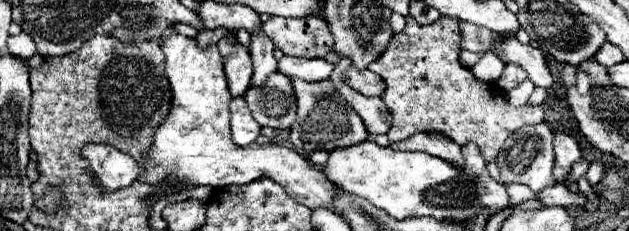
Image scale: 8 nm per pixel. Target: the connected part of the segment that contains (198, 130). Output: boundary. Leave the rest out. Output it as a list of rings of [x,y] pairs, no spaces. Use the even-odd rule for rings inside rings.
[[[173,34],[163,40],[161,50],[165,54],[165,74],[171,84],[173,100],[169,114],[155,128],[149,154],[145,154],[141,160],[135,160],[133,156],[123,154],[109,144],[87,144],[81,150],[81,156],[89,160],[93,180],[103,194],[129,188],[133,182],[145,182],[153,188],[159,188],[161,182],[165,182],[159,192],[153,192],[143,200],[147,206],[153,206],[155,202],[183,190],[193,190],[199,186],[225,188],[267,176],[281,184],[299,204],[311,210],[319,206],[333,210],[333,184],[325,178],[323,172],[307,166],[307,160],[291,148],[271,144],[251,144],[247,148],[235,146],[231,140],[229,112],[229,102],[233,96],[227,90],[223,62],[217,46],[201,50],[197,48],[195,38]]]

